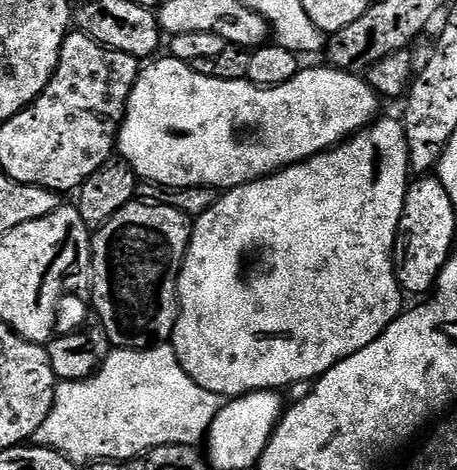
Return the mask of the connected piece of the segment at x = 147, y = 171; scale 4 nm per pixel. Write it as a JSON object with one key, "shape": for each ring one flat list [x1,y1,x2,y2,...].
{"shape":[[165,58,166,60,155,59,153,62,155,64,150,64,141,69,138,74,138,81,134,83,134,89,130,95,130,105,126,108,126,119,123,120,121,129,118,133,118,143,116,145,117,151,122,152,121,159,125,163,129,164,131,168,134,169,135,176,141,178,143,181,152,183,152,184,161,184,163,188,212,188,215,190,229,190,231,188,239,188,242,184,250,184,253,180,261,180,263,176,272,176,276,172,281,172,283,168,291,168,294,164,300,164,303,160,310,160,313,156,320,155,321,152,328,152,331,148,347,141,351,136,369,129,370,125,374,123,376,117,379,115,378,112,378,102,380,102,380,96,377,92,374,91,374,87,366,81,361,75,355,74,353,72,342,72,338,68,333,66,325,66,326,68,306,68,303,67,296,74,296,78,292,78,288,82,284,82,280,86,275,88,260,88,256,84,251,84,249,80,221,80,215,76,205,76,204,74,196,74,193,67,187,61,176,60,173,58]]}

